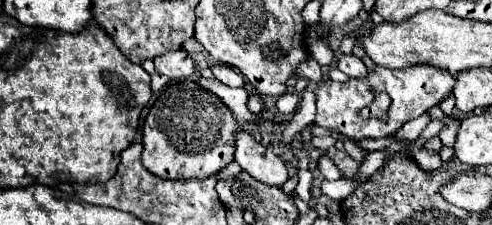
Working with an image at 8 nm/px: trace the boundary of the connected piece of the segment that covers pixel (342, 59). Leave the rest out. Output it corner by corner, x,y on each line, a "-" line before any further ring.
339,56
337,68
343,74
347,74
349,78
363,78
363,76
367,76
365,64
361,62
361,58
355,58
355,56

